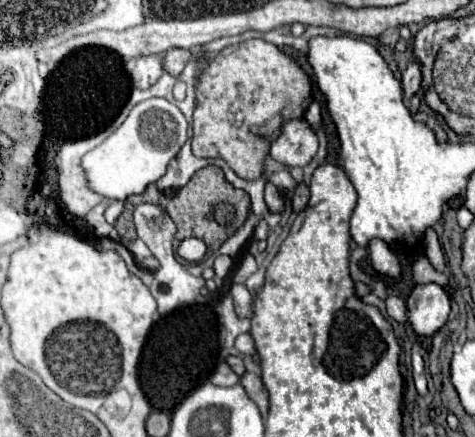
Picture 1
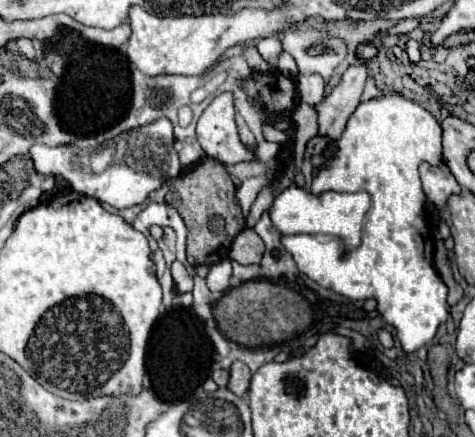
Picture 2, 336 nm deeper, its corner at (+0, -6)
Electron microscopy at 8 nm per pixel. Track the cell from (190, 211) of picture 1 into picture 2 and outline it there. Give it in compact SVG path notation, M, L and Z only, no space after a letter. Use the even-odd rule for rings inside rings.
M204 159L194 169L182 173L180 177L170 181L170 191L166 193L166 203L178 209L186 227L188 227L188 263L192 267L198 265L214 265L228 257L232 239L244 229L244 215L240 203L234 195L236 187L226 171L226 167L216 159ZM212 215L222 215L226 219L224 237L208 237L208 219Z

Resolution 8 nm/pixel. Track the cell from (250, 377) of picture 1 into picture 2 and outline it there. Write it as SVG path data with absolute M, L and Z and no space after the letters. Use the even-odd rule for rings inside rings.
M234 361L230 367L228 389L238 397L244 397L250 389L250 379L252 379L252 371L248 369L248 365L244 361Z

